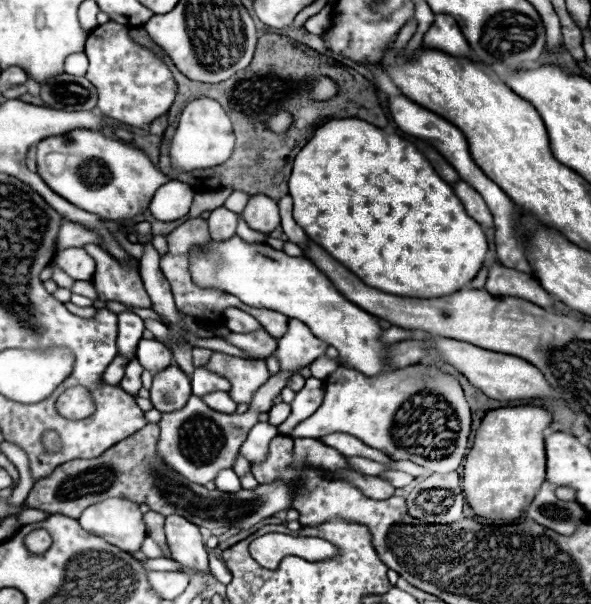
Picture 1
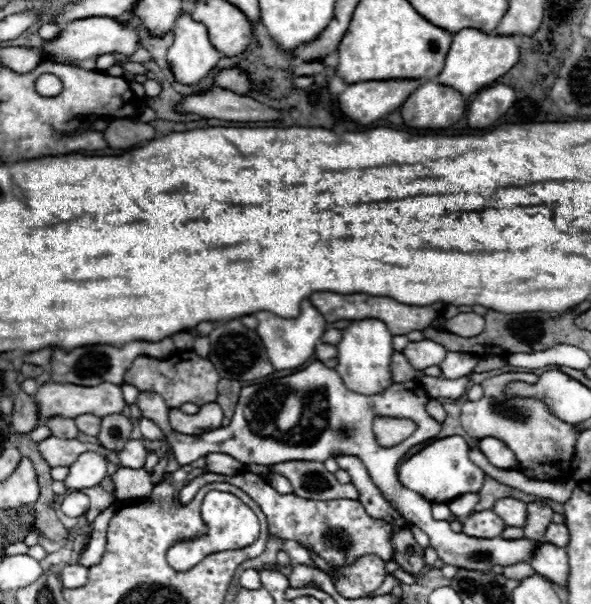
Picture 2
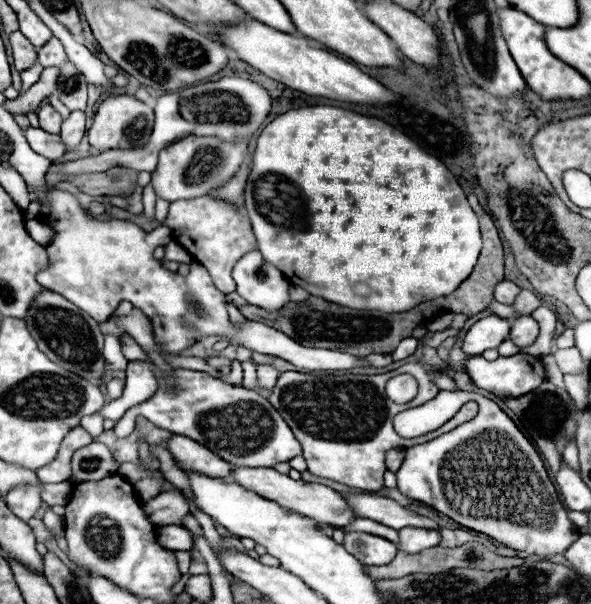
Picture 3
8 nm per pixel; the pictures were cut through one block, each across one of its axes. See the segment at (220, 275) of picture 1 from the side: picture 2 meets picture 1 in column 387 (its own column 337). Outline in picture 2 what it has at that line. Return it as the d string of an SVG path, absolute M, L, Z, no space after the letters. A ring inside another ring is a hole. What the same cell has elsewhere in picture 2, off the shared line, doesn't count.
M368 318L368 320L354 320L350 326L342 330L342 340L338 342L338 366L336 372L340 374L344 386L352 392L372 396L382 390L386 390L390 380L390 356L394 352L392 348L392 334L388 332L386 324Z

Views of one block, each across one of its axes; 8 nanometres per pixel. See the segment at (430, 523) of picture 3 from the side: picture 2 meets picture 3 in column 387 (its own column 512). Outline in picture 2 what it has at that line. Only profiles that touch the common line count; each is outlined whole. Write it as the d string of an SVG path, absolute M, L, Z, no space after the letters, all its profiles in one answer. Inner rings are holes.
M500 498L494 502L494 508L492 508L502 520L506 526L524 526L526 522L526 504L516 500L516 498Z

